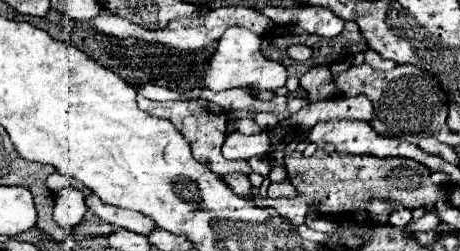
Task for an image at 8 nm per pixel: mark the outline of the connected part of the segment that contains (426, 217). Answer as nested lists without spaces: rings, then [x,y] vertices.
[[[425,210],[425,214],[419,218],[419,220],[411,220],[405,228],[409,230],[409,232],[417,232],[417,230],[435,230],[437,226],[439,226],[441,222],[439,222],[439,218],[437,218],[437,214],[433,212],[433,210]]]

